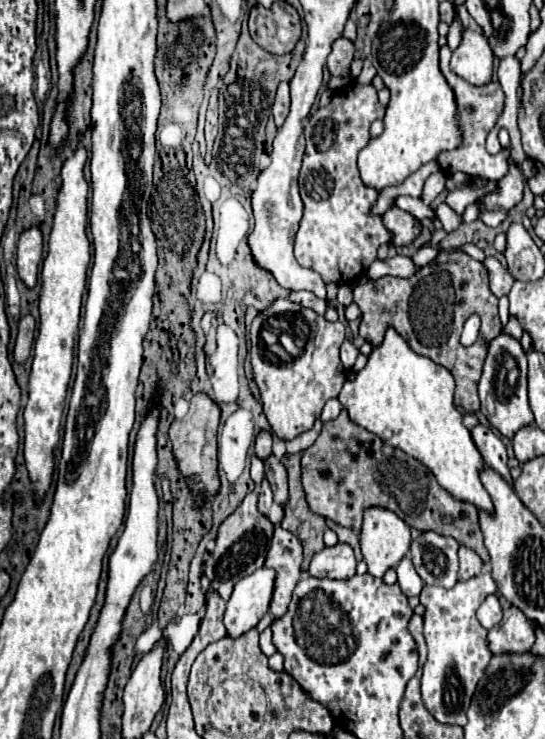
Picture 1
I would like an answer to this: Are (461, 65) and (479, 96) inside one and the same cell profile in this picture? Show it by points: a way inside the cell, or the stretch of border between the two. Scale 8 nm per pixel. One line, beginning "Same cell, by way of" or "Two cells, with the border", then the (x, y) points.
Two cells, with the border (453, 52), (449, 64), (450, 69), (458, 77), (470, 83), (470, 85), (483, 87), (491, 83), (495, 78)

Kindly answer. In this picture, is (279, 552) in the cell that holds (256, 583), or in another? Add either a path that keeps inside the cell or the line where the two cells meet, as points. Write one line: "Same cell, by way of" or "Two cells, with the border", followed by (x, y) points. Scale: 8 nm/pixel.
Two cells, with the border (265, 566), (274, 568), (274, 571), (276, 571), (274, 594), (272, 597), (272, 602), (270, 603), (269, 611)

